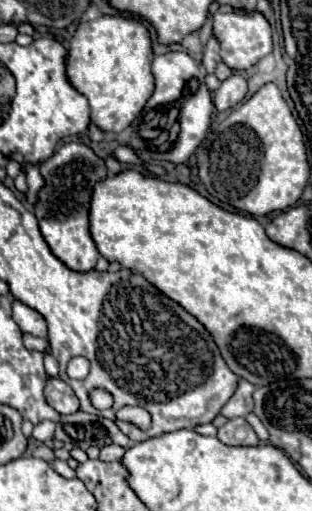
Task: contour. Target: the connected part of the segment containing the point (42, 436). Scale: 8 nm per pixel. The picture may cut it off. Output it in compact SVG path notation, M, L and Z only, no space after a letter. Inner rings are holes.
M43 420L43 422L35 424L31 436L33 436L35 440L39 440L39 442L47 442L47 440L53 438L53 432L55 432L55 422L51 422L51 420Z

